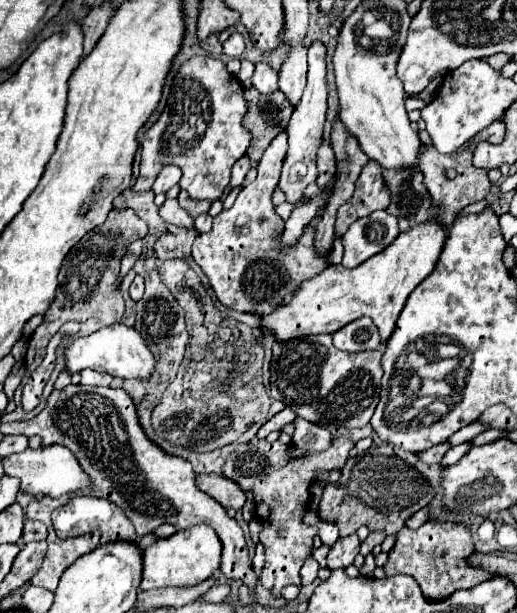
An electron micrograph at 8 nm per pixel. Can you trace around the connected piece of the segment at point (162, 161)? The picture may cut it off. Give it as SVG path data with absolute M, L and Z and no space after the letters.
M204 56L186 60L174 76L164 112L142 138L142 164L134 190L144 192L152 188L152 180L160 168L174 164L182 170L180 184L186 184L186 192L192 198L218 200L230 182L234 162L244 156L250 144L250 134L242 128L244 114L244 88L226 70L222 60Z

